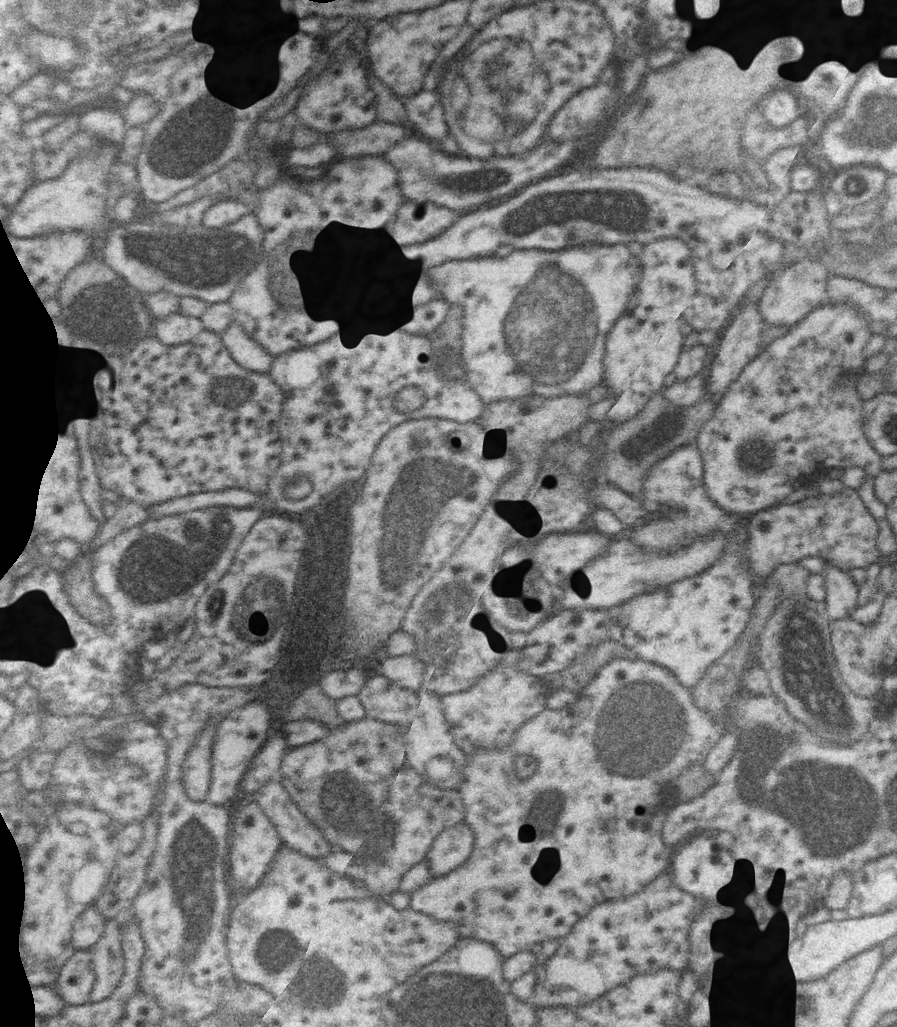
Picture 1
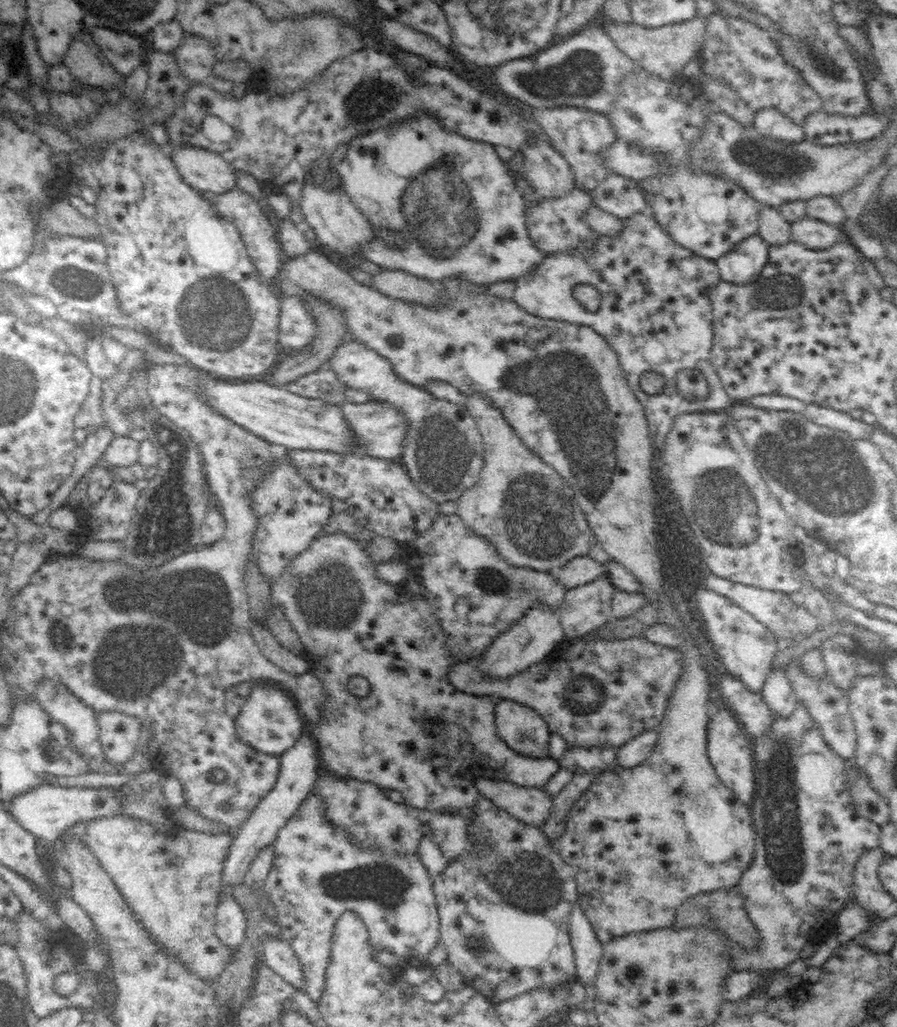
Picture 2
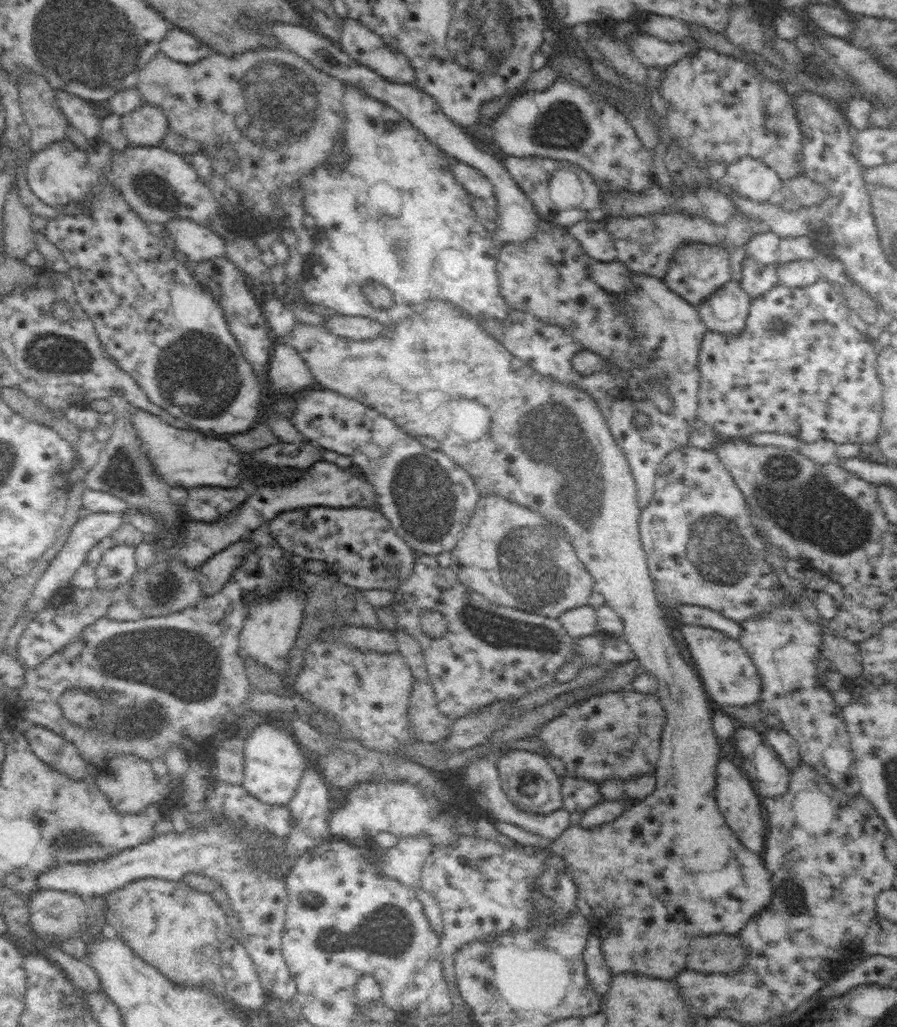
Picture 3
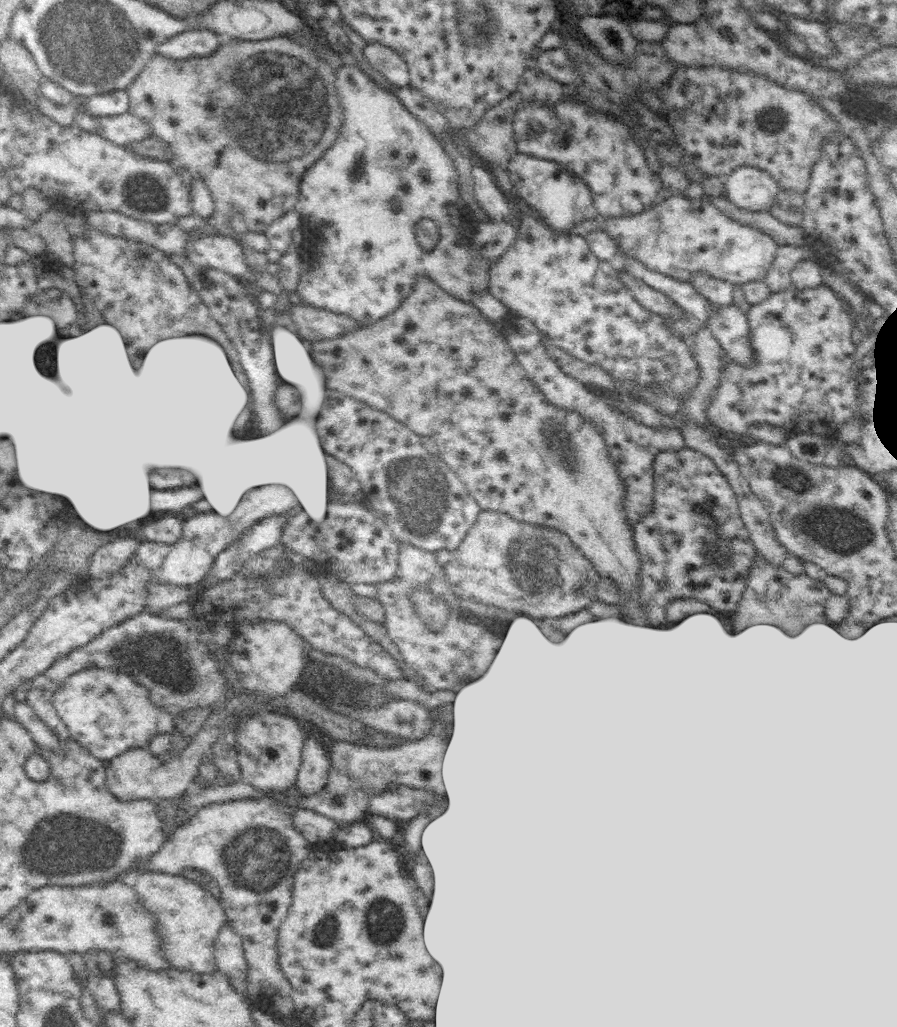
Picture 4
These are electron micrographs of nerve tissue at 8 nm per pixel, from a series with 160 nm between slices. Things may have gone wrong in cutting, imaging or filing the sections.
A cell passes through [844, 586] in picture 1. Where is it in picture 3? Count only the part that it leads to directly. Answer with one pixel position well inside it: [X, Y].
[88, 533]

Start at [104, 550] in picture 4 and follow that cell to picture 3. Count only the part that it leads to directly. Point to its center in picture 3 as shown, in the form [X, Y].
[118, 565]

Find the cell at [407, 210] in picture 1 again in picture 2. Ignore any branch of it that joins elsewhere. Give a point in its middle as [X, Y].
[581, 136]

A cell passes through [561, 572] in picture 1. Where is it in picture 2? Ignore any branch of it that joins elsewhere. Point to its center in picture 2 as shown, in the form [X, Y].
[380, 430]

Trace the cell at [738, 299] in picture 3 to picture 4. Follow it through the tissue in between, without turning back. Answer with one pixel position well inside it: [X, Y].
[730, 325]

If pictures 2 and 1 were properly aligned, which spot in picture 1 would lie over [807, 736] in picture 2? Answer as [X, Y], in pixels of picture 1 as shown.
[170, 833]

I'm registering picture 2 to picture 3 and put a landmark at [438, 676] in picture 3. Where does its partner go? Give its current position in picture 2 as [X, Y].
[440, 624]

